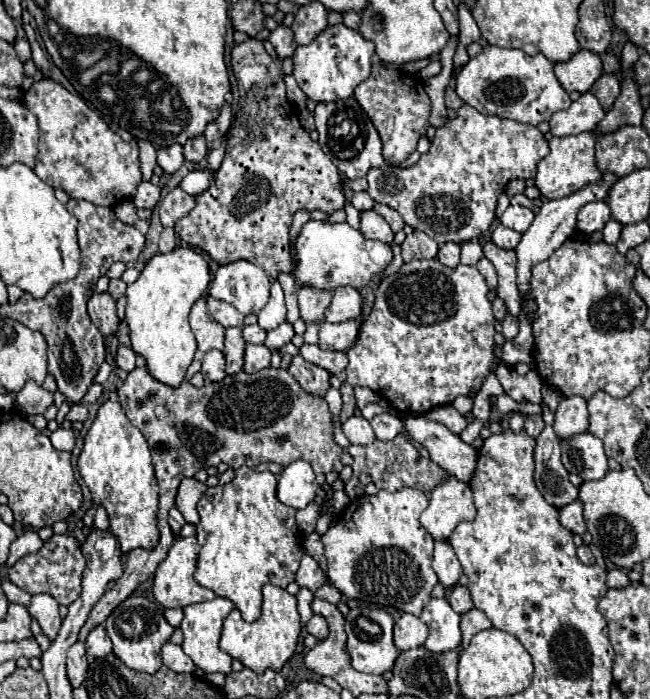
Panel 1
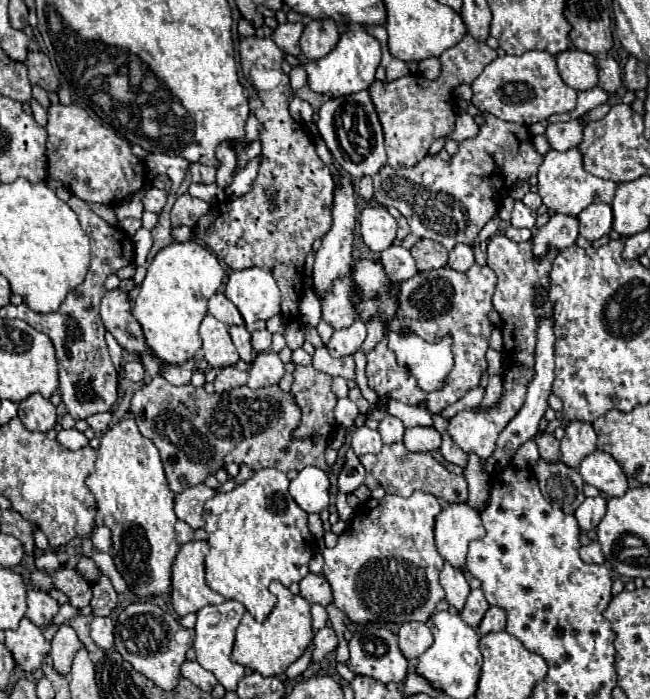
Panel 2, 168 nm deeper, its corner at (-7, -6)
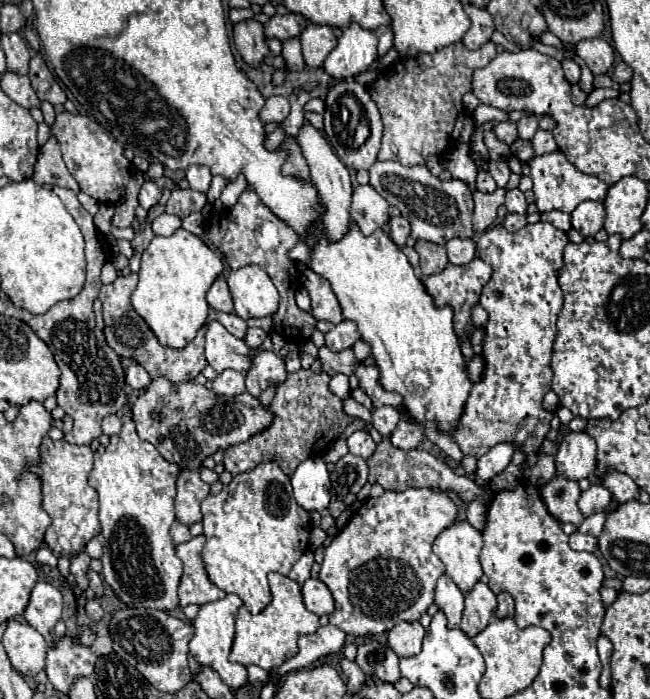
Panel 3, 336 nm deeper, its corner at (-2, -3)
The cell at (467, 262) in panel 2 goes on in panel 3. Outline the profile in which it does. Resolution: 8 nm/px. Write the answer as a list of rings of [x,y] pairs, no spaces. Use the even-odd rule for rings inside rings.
[[[453,238],[445,244],[447,258],[451,264],[463,266],[475,258],[475,242],[471,238]]]

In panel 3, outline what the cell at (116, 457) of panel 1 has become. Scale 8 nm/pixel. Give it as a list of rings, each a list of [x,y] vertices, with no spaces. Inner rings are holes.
[[[131,420],[123,424],[119,434],[113,434],[109,438],[109,444],[103,454],[95,454],[95,466],[89,474],[89,486],[93,486],[99,494],[103,580],[115,590],[115,594],[127,606],[171,610],[179,604],[177,586],[183,572],[183,564],[175,556],[175,544],[171,548],[171,536],[169,536],[169,528],[175,522],[173,498],[175,498],[177,476],[179,476],[179,466],[167,462],[153,444],[141,440]]]

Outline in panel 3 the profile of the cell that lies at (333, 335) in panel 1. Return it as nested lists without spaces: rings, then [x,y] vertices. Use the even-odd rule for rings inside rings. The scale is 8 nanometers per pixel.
[[[343,320],[325,334],[325,346],[331,352],[341,352],[341,350],[351,348],[355,344],[355,340],[359,340],[359,338],[361,338],[361,334],[357,332],[357,324],[353,324],[351,320]]]

